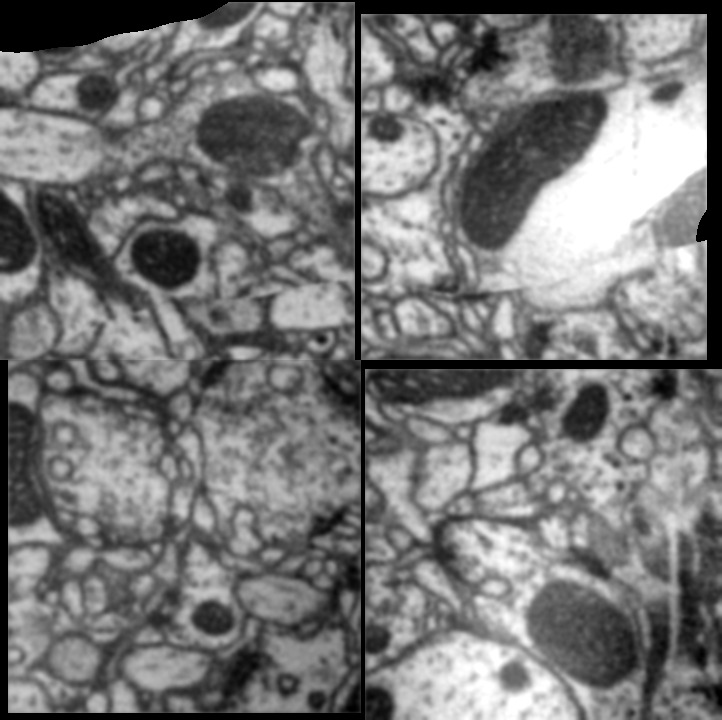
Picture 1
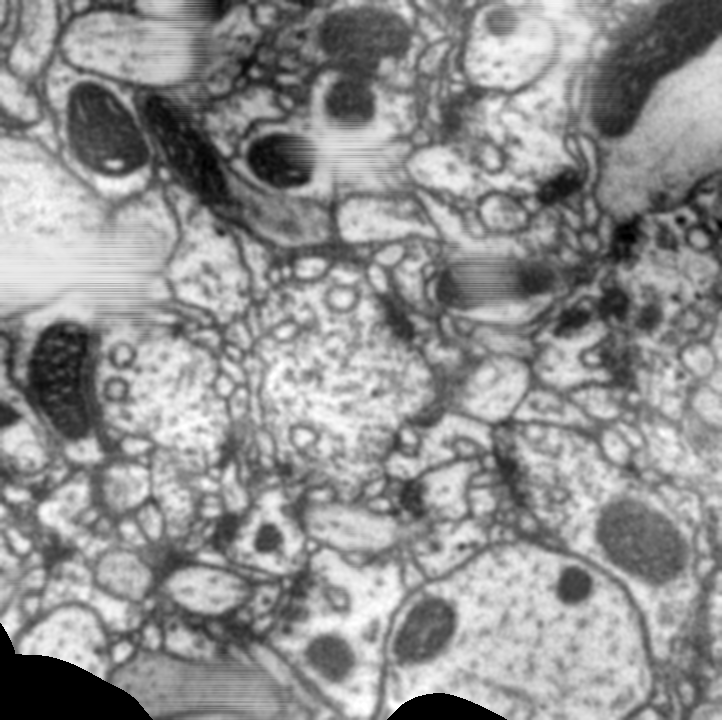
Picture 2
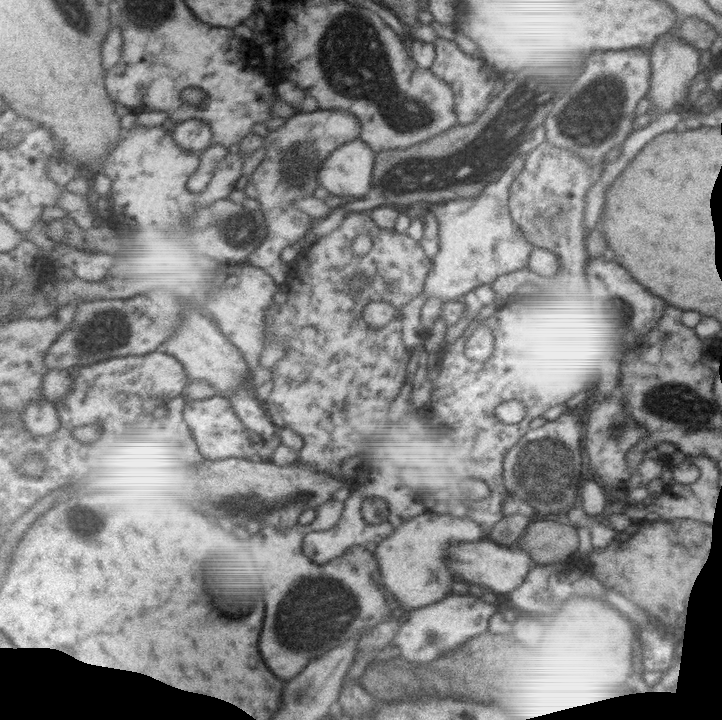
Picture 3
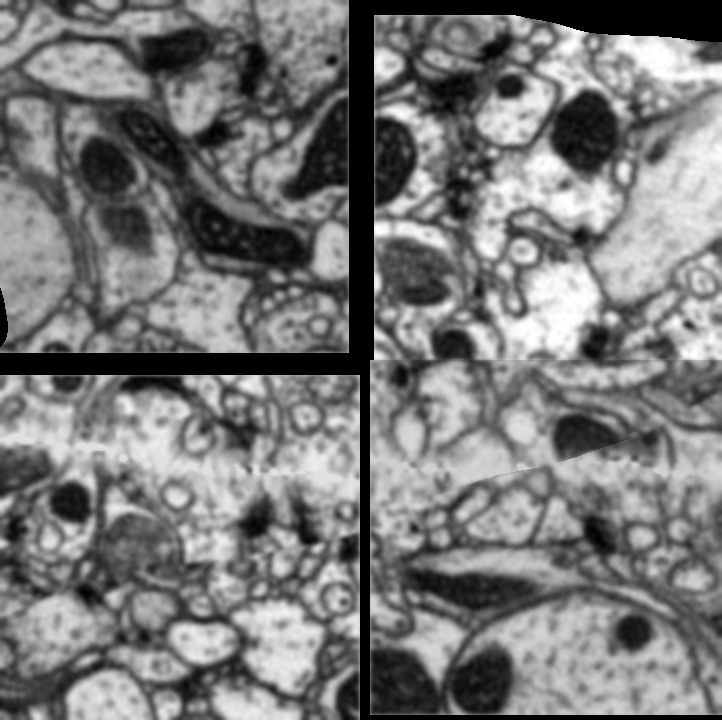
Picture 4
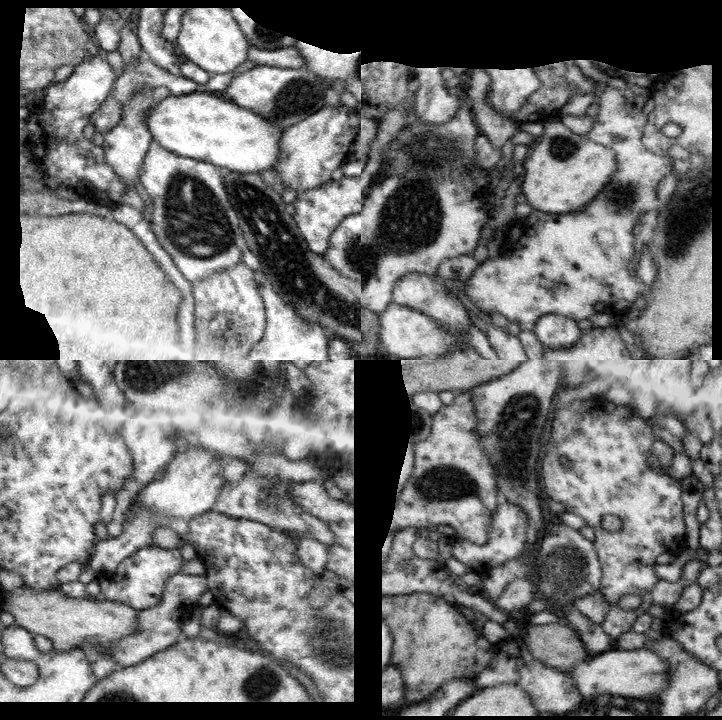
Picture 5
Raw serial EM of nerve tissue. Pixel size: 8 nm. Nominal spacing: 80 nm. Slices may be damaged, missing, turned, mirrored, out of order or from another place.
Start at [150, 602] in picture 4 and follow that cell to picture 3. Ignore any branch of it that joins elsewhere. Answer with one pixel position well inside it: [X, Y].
[550, 542]

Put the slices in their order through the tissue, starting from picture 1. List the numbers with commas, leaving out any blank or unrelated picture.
1, 2, 5, 3, 4

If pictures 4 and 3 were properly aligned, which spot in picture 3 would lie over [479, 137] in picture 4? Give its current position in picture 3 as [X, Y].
[251, 21]

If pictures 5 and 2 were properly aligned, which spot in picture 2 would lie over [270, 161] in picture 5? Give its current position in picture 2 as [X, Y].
[175, 71]

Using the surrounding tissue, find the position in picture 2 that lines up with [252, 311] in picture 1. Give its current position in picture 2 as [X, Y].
[325, 223]

